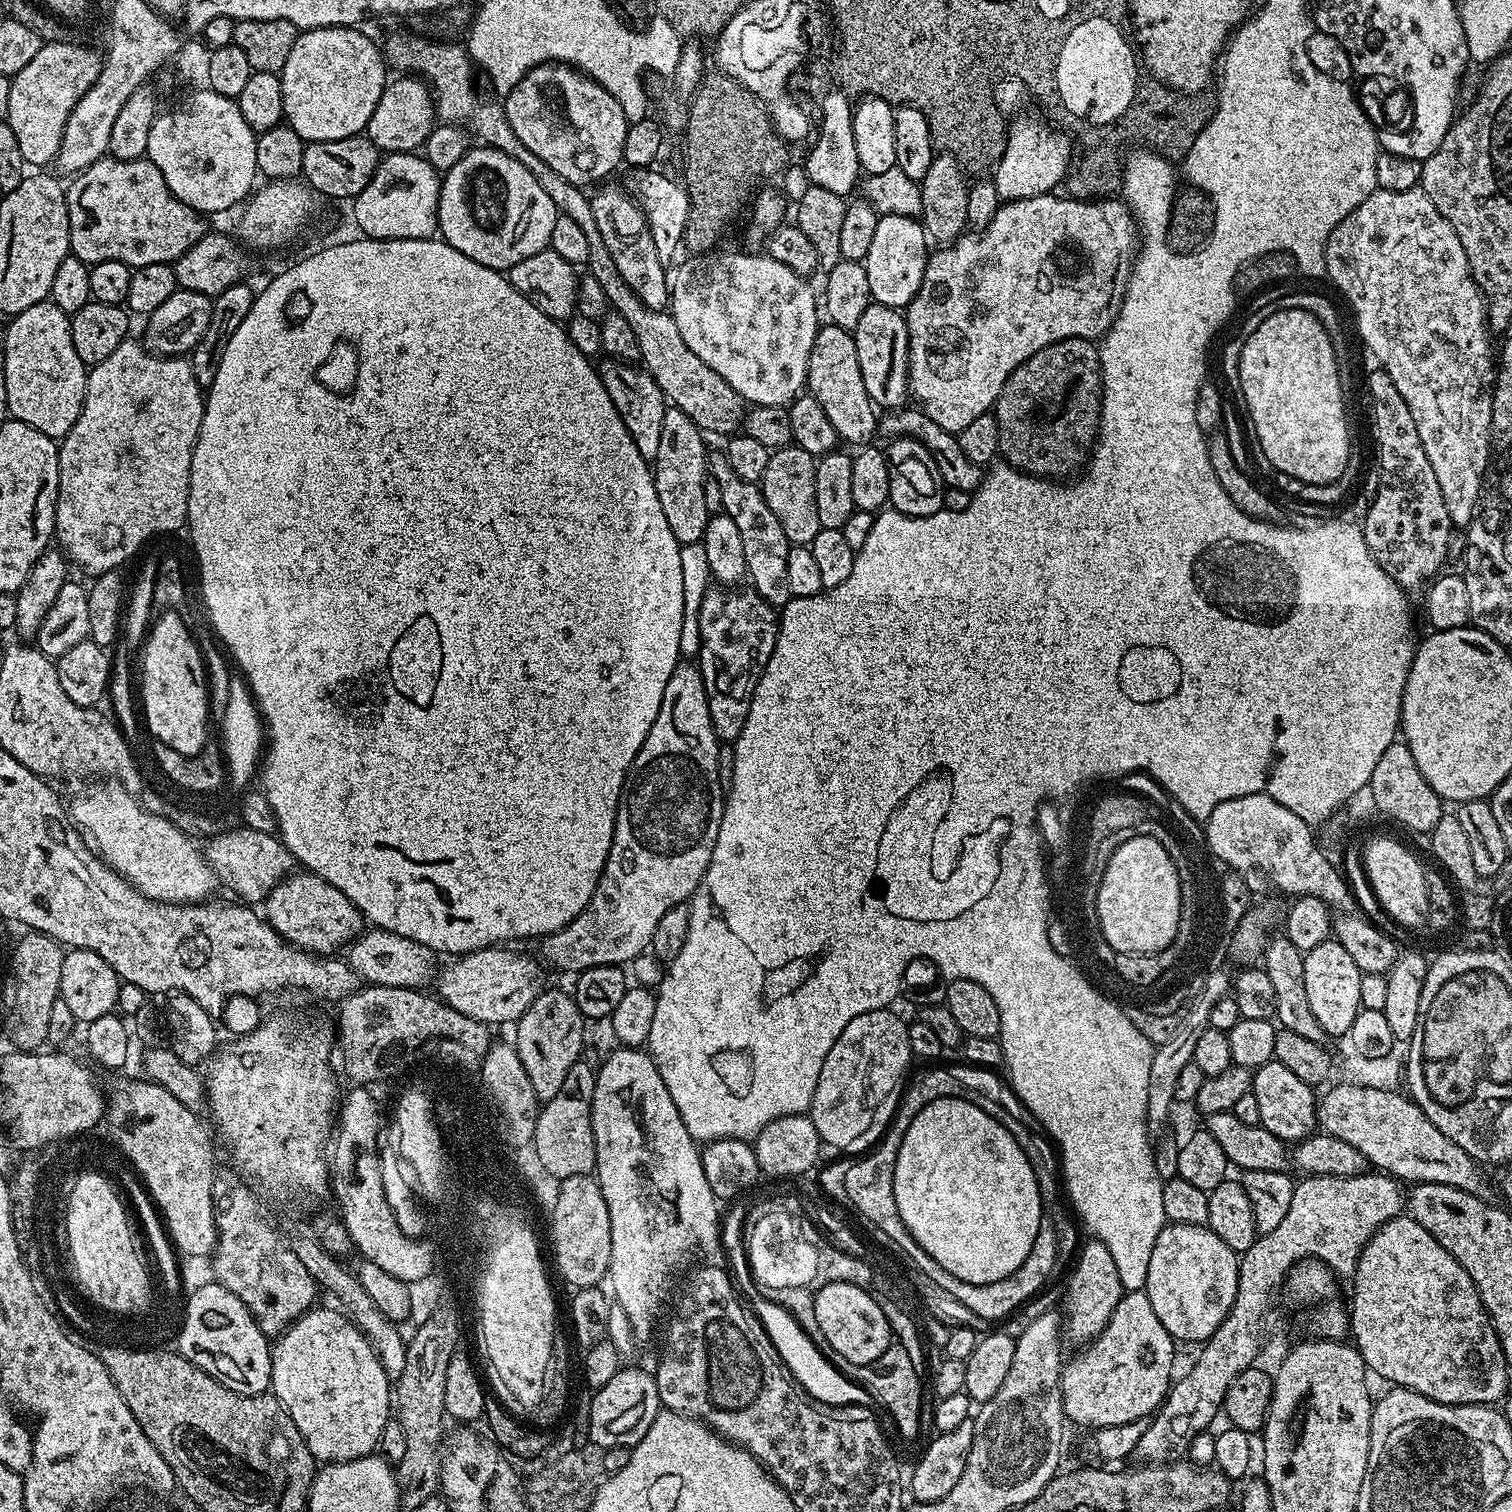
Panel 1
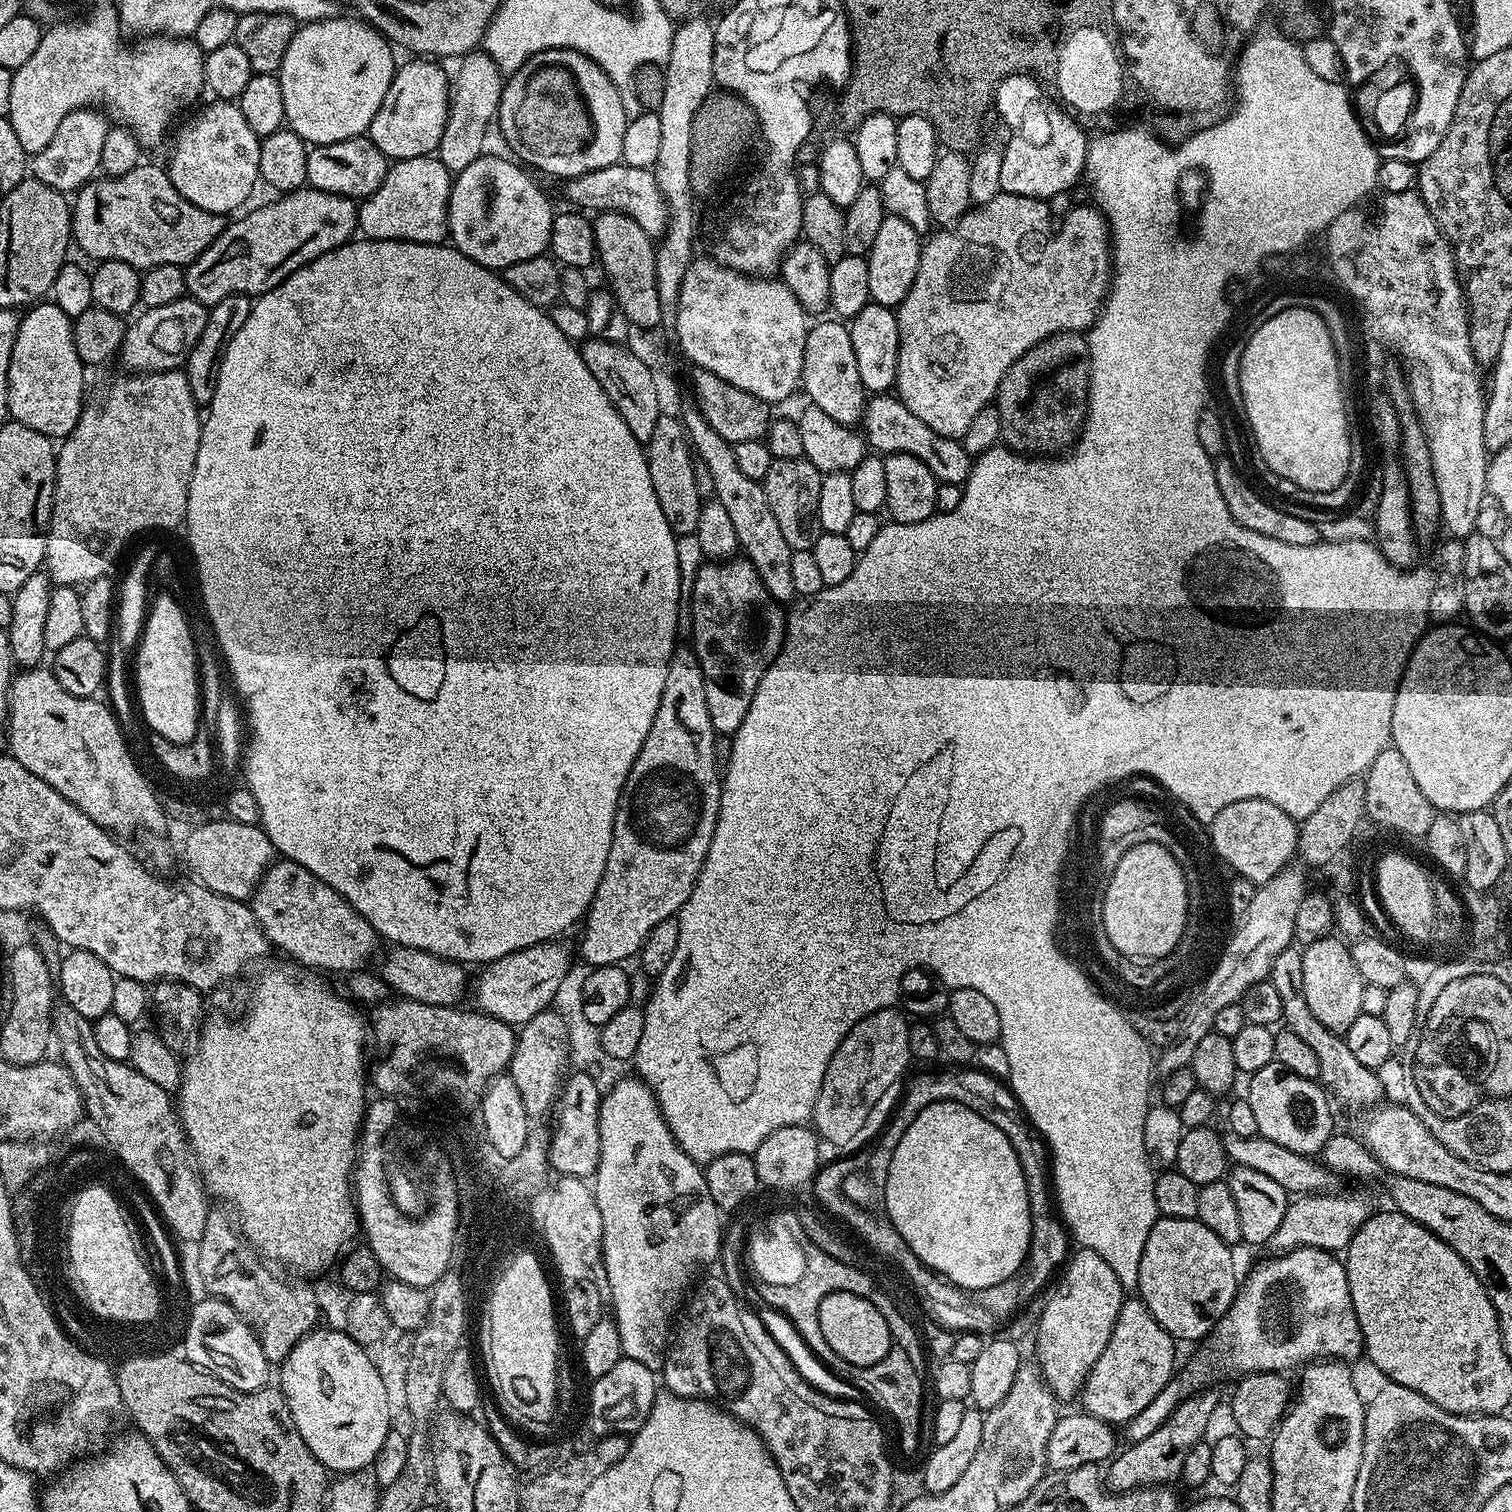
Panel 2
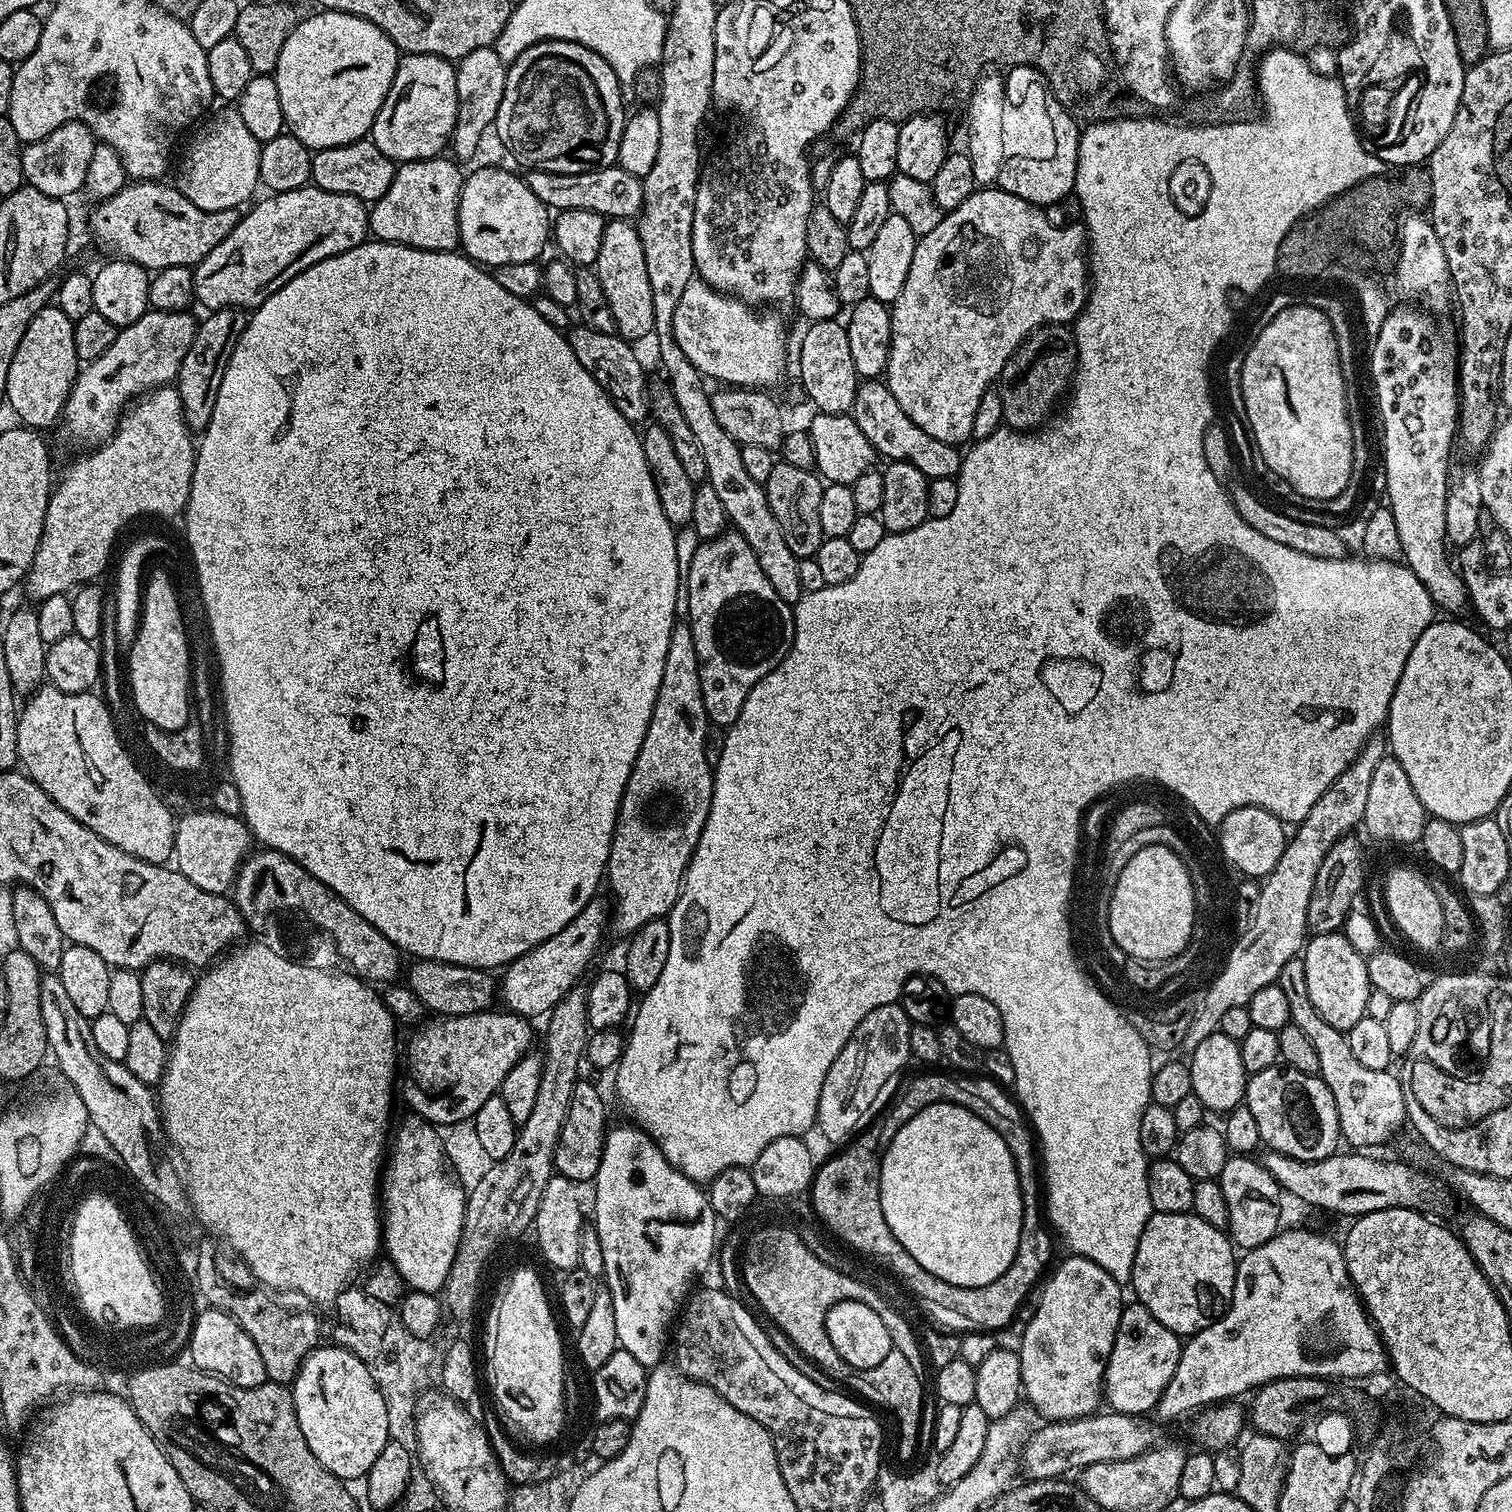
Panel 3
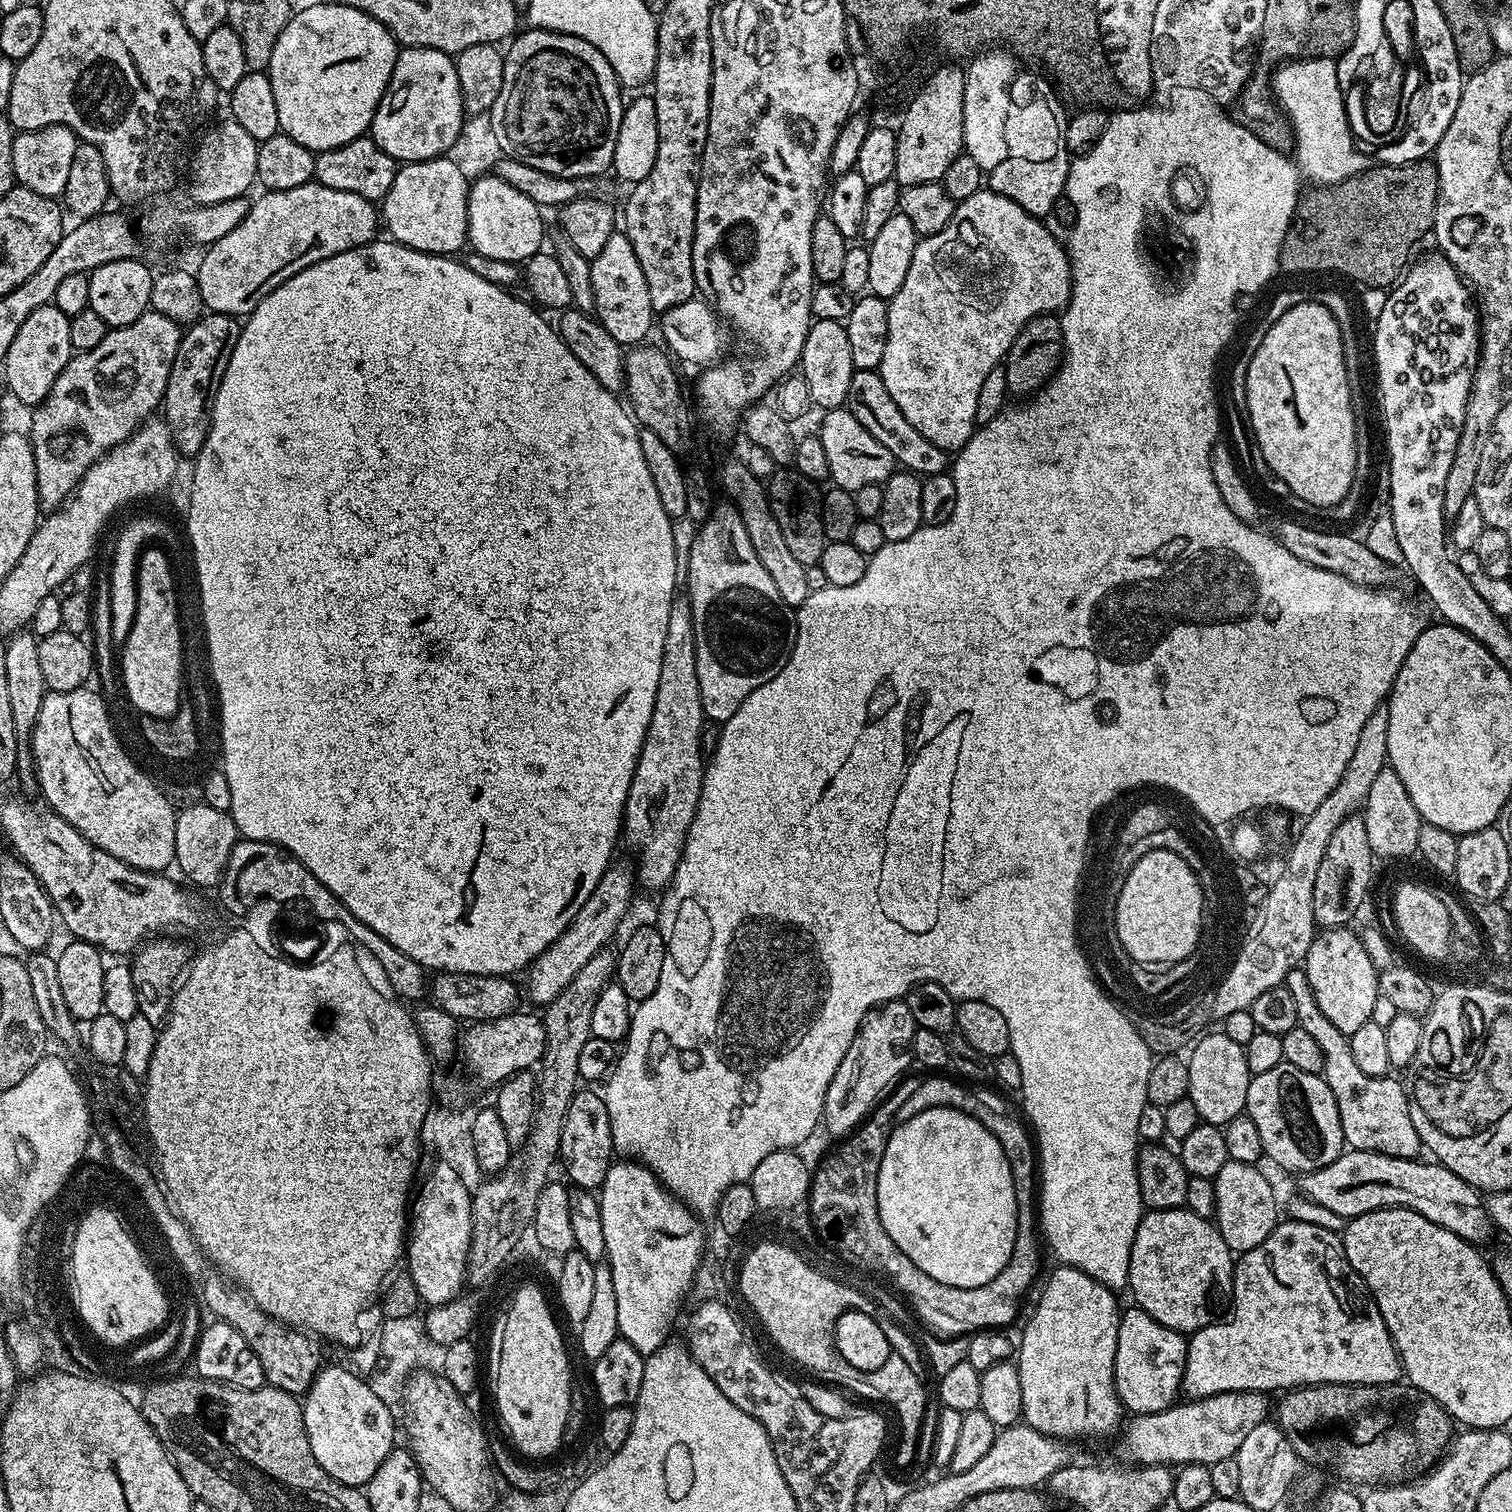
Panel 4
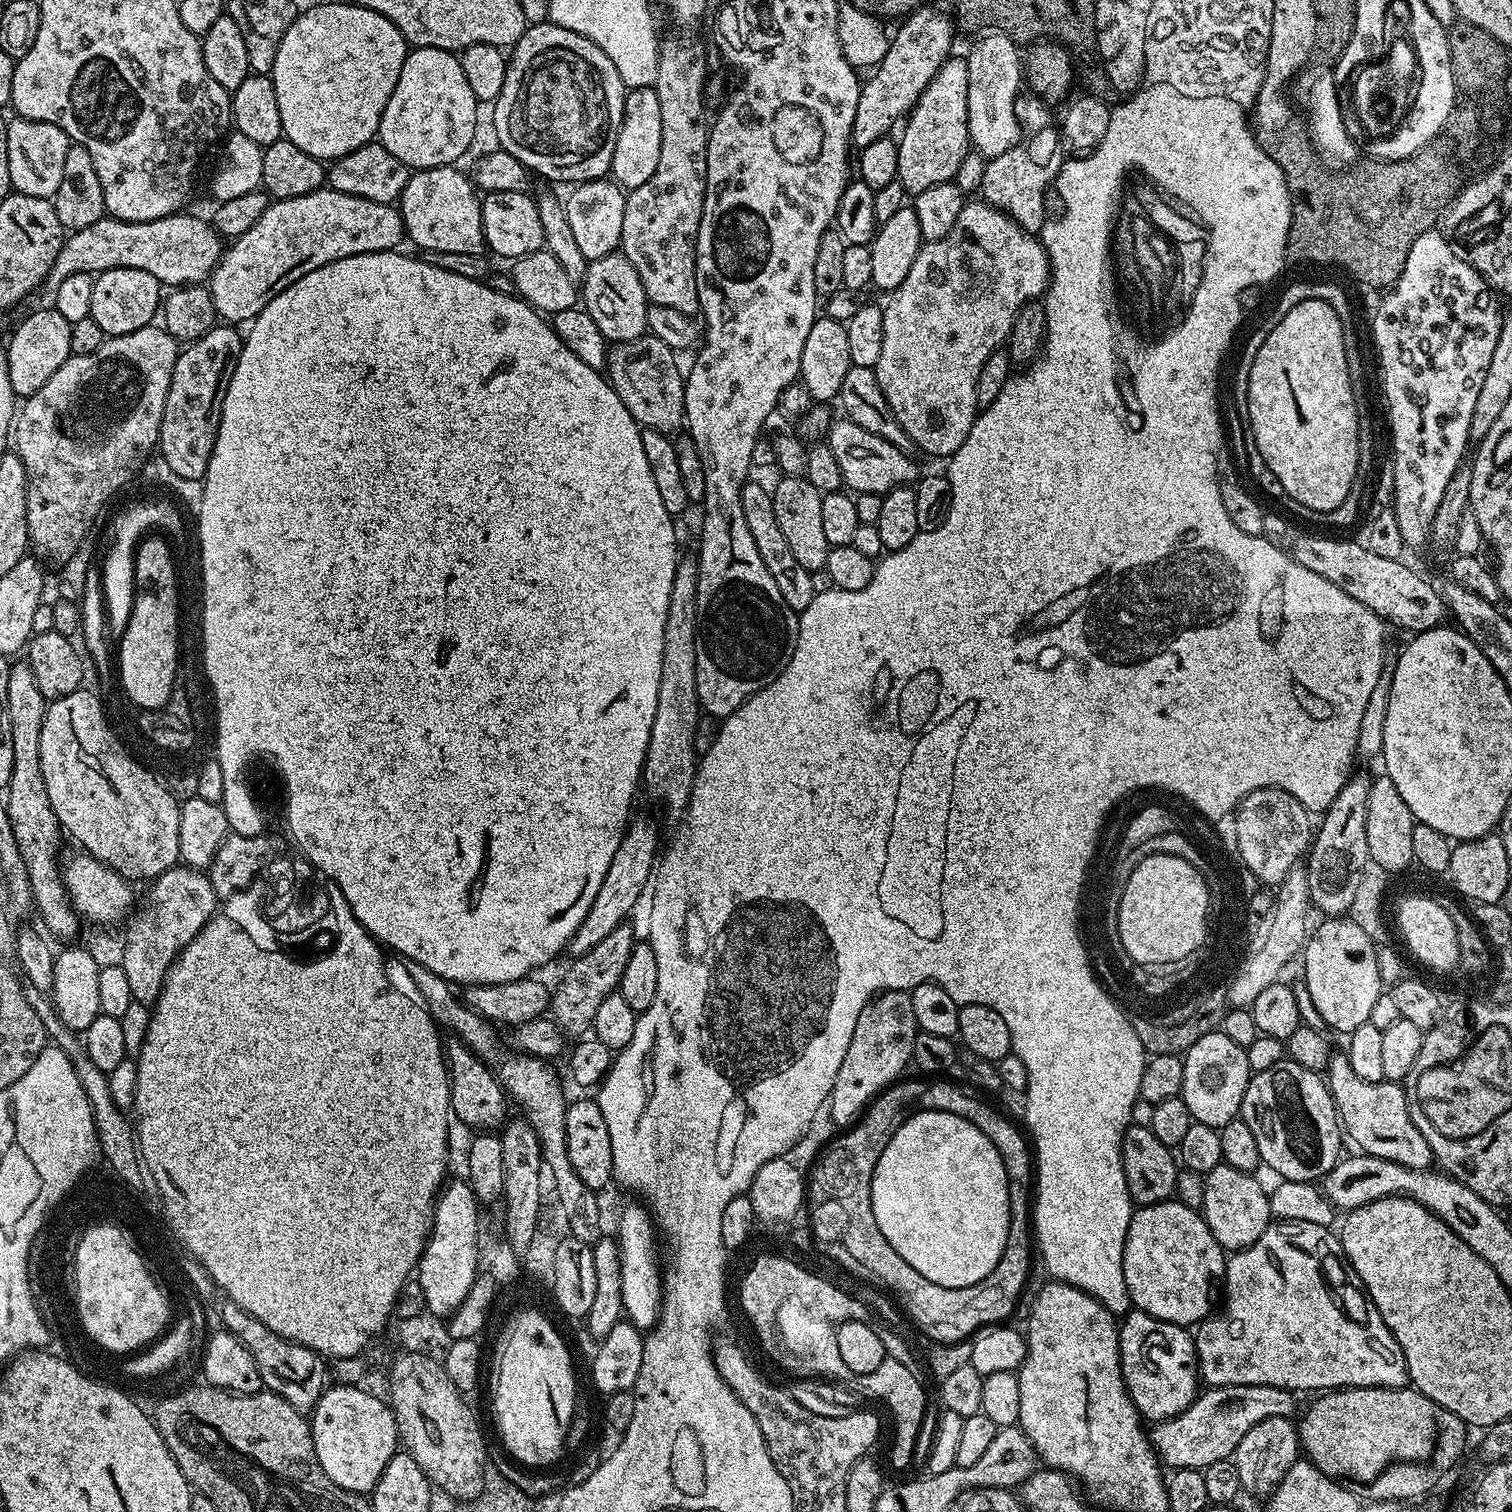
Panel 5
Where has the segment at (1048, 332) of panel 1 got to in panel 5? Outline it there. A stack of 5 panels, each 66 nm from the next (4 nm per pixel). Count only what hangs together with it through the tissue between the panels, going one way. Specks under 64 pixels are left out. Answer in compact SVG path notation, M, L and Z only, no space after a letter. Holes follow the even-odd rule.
M969 199L962 206L962 214L958 214L958 222L946 238L930 240L921 243L920 253L914 258L914 266L910 266L910 274L887 297L888 304L883 305L884 321L882 322L882 355L876 363L876 377L878 386L882 386L882 394L886 394L886 402L898 418L898 426L906 430L906 434L912 440L917 449L921 448L928 456L944 456L950 458L966 442L966 434L970 434L970 426L976 421L978 409L976 406L975 391L978 387L979 371L985 366L987 359L1007 341L1012 320L1018 314L1023 304L1039 301L1043 297L1050 279L1050 265L1048 252L1033 233L1027 232L1018 222L1014 222L1005 212L1000 212L992 204L984 203L983 199Z

